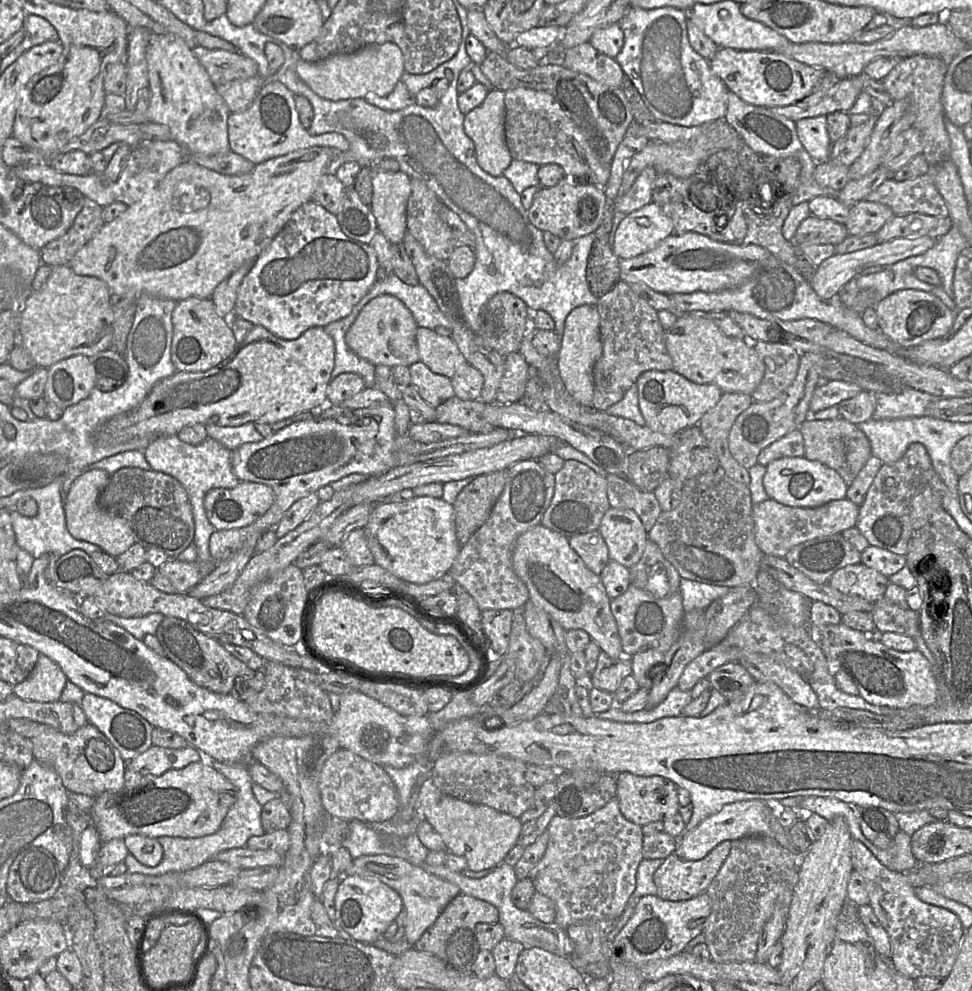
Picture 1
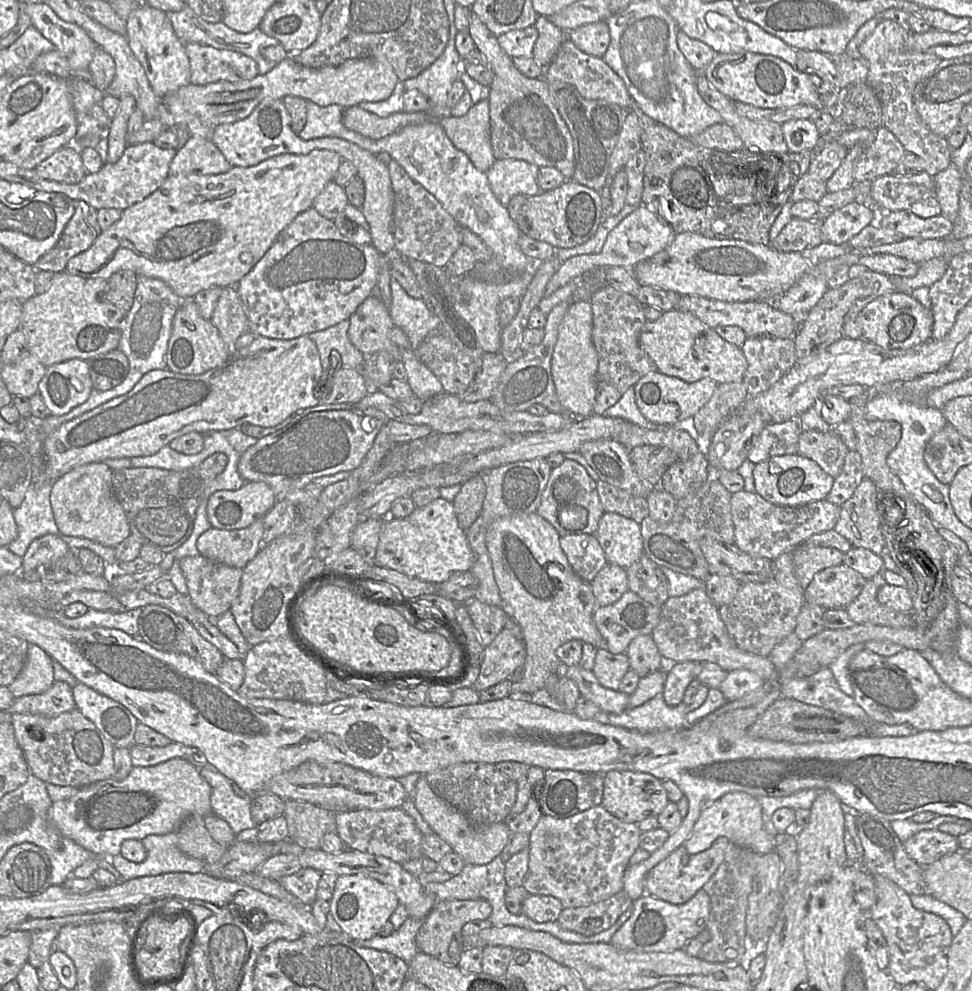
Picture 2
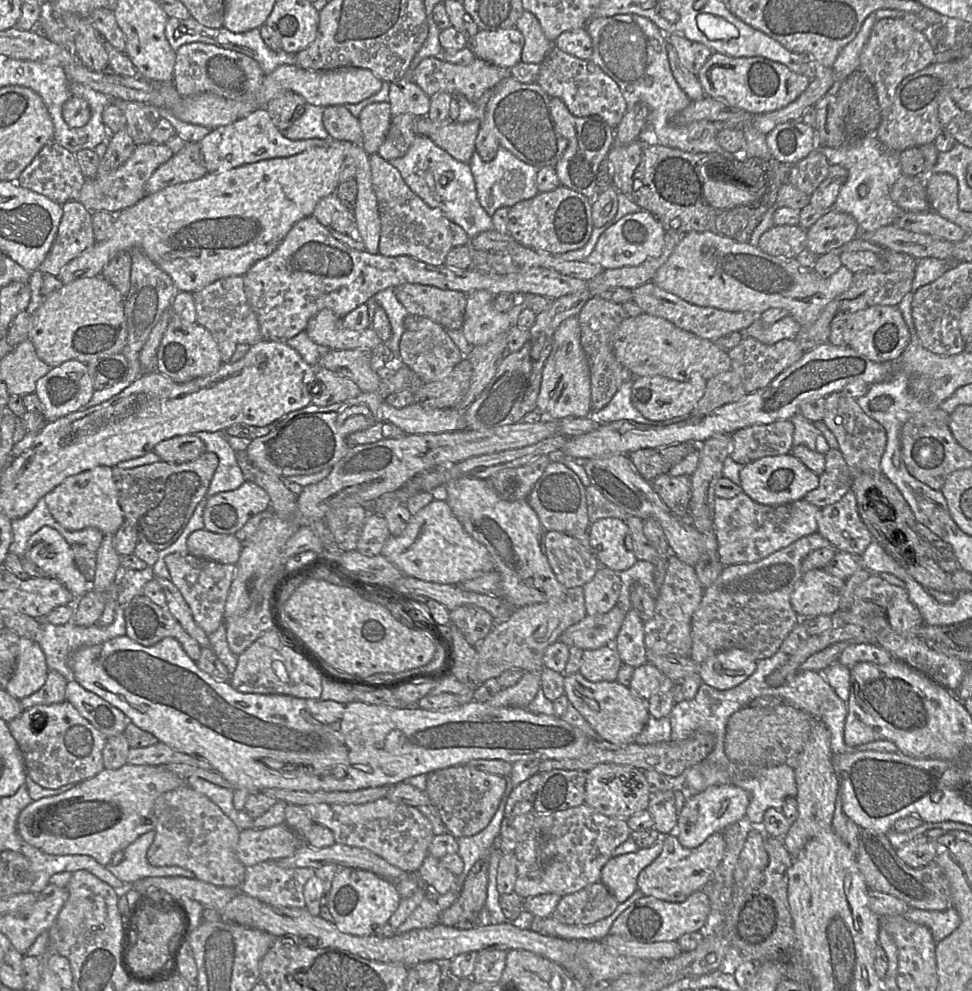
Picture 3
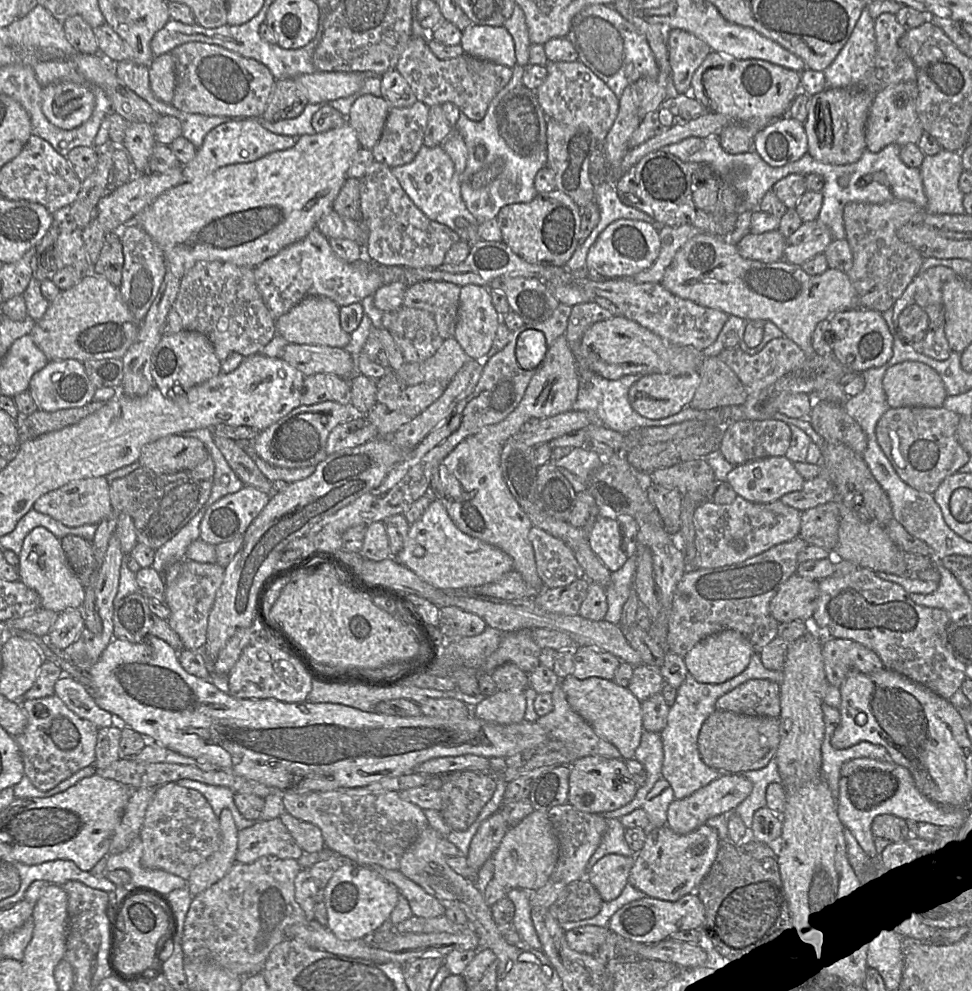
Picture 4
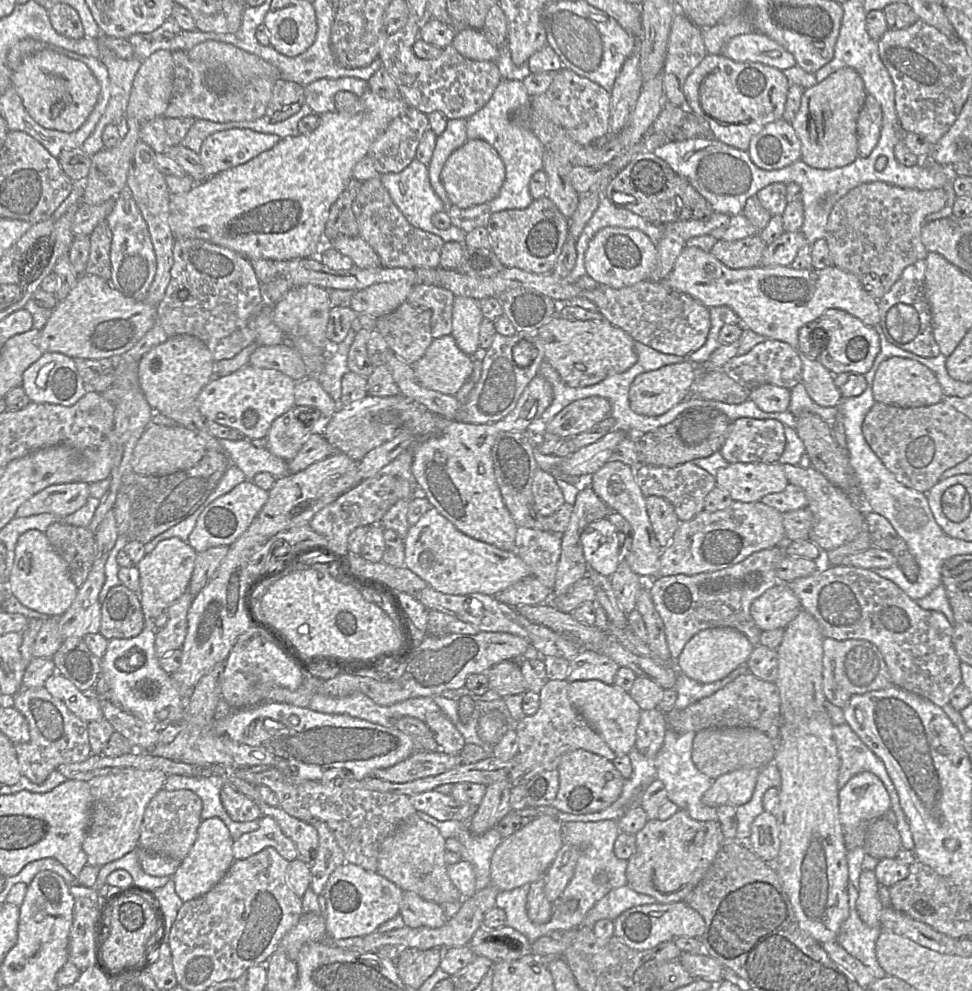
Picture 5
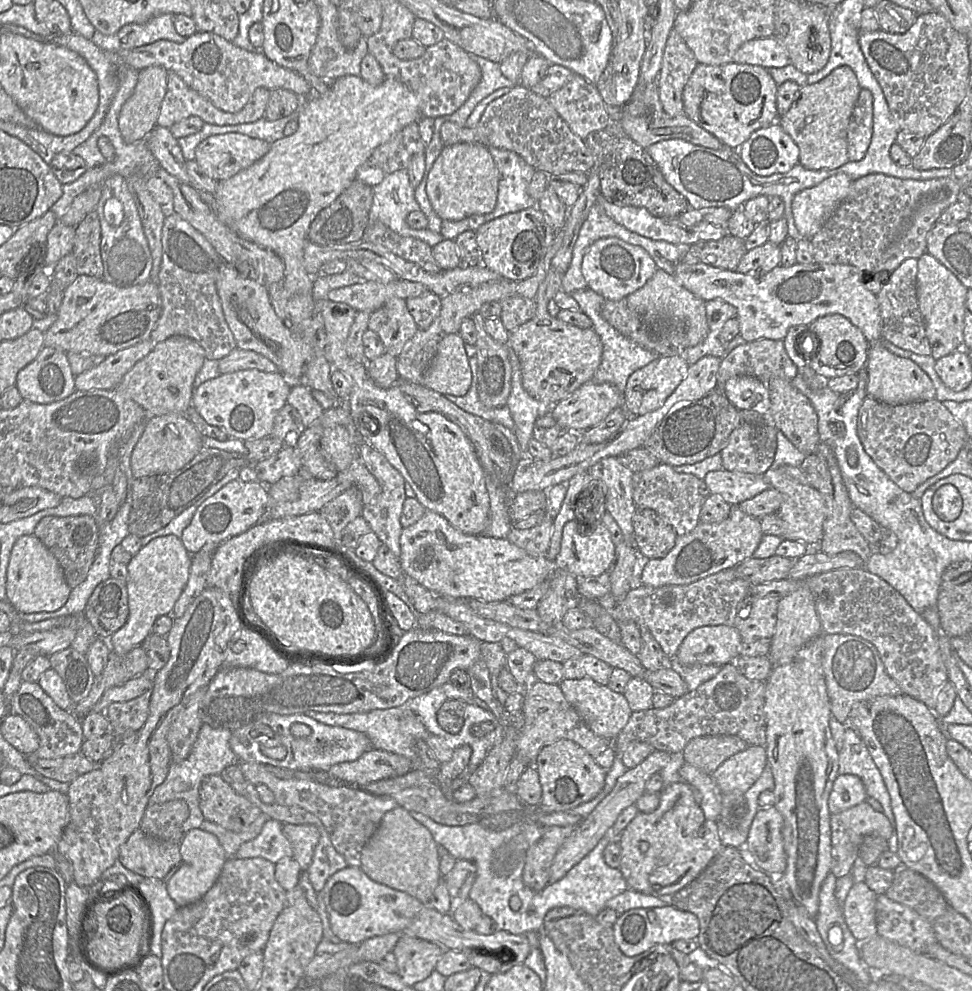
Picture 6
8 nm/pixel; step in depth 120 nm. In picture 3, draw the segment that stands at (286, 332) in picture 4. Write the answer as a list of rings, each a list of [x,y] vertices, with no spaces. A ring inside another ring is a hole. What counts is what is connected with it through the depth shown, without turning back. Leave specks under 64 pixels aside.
[[[323,309],[314,315],[308,321],[305,332],[314,343],[331,350],[372,349],[382,343],[372,327],[362,331],[346,329],[342,318],[330,309]]]

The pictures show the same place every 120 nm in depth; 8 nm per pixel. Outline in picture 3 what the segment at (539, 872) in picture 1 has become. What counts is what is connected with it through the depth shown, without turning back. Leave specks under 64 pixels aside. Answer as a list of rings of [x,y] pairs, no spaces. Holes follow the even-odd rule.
[[[584,804],[551,814],[534,814],[534,834],[539,869],[527,876],[518,876],[513,891],[523,899],[548,893],[562,897],[587,885],[600,882],[603,866],[613,857],[614,850],[630,837],[631,832],[626,820],[605,816]]]

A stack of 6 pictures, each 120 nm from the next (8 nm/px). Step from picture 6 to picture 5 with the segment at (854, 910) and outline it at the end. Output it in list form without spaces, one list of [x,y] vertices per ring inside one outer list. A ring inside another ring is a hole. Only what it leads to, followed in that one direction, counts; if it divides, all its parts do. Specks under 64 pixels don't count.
[[[862,871],[859,878],[856,911],[861,920],[870,927],[880,926],[883,905],[879,895],[879,885],[874,871]]]

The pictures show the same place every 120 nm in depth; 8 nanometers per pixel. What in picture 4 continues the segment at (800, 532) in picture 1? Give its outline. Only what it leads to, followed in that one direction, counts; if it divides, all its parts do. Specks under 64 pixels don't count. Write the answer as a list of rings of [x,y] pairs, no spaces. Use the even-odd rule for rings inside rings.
[[[737,496],[730,504],[702,502],[694,512],[695,556],[688,569],[717,568],[742,563],[770,548],[799,537],[802,512],[774,501],[754,503]]]

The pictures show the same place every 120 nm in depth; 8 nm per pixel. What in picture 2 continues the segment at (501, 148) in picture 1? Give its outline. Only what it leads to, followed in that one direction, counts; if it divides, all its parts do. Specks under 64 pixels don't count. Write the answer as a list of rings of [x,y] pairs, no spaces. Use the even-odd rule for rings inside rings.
[[[489,100],[474,104],[460,117],[442,118],[440,125],[453,145],[464,152],[481,172],[490,169],[496,158],[490,141]]]

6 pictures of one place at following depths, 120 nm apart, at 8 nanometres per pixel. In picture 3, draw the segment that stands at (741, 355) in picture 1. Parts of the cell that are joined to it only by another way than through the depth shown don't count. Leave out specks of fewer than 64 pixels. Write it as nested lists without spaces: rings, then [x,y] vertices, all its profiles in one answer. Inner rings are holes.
[[[645,313],[628,317],[619,325],[613,337],[613,350],[616,358],[634,377],[663,376],[687,381],[693,376],[701,376],[708,380],[731,369],[727,350],[678,328],[666,319]]]

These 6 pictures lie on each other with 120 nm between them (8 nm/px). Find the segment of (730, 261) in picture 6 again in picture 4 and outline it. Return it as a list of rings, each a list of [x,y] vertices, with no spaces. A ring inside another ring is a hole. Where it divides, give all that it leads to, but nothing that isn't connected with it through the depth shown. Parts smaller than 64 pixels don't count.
[[[778,230],[748,233],[736,243],[736,248],[743,258],[771,263],[783,259],[785,242],[786,238]]]

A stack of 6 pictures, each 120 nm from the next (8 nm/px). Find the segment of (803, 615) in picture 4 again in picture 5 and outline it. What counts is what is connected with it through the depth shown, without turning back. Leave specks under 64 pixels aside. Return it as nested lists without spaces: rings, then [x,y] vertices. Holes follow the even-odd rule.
[[[778,582],[753,601],[750,614],[762,631],[784,629],[802,611],[802,606],[787,583]]]

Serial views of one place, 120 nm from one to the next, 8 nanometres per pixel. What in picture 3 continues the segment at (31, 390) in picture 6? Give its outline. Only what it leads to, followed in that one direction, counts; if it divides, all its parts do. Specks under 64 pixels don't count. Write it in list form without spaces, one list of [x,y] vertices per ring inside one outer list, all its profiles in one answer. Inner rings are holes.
[[[69,360],[53,367],[36,383],[35,394],[43,406],[45,420],[53,422],[79,410],[90,401],[95,388],[87,365]]]

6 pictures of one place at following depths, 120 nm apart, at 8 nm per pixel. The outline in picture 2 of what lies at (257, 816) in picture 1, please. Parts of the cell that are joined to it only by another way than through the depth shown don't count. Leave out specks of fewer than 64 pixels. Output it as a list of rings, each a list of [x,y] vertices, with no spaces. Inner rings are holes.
[[[207,764],[201,776],[211,787],[212,813],[224,819],[235,836],[256,826],[250,811],[251,800],[235,783]],[[175,832],[149,835],[141,842],[147,851],[143,862],[134,863],[120,854],[110,858],[117,874],[125,881],[166,873],[198,874],[206,871],[206,864],[202,860],[190,857],[178,848]]]

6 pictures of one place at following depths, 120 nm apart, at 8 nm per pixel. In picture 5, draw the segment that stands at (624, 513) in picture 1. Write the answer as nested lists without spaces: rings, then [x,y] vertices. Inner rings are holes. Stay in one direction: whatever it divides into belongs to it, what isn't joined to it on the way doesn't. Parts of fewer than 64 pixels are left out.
[[[607,518],[590,523],[581,534],[583,554],[588,567],[610,577],[621,557],[618,529]]]

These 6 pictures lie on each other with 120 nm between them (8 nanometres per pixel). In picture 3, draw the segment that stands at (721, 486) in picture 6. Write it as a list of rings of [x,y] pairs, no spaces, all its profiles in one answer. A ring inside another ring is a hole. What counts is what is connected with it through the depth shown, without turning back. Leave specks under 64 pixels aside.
[[[791,453],[757,459],[743,467],[739,474],[739,486],[753,501],[762,505],[783,505],[798,500],[816,489],[819,475],[808,469]]]

